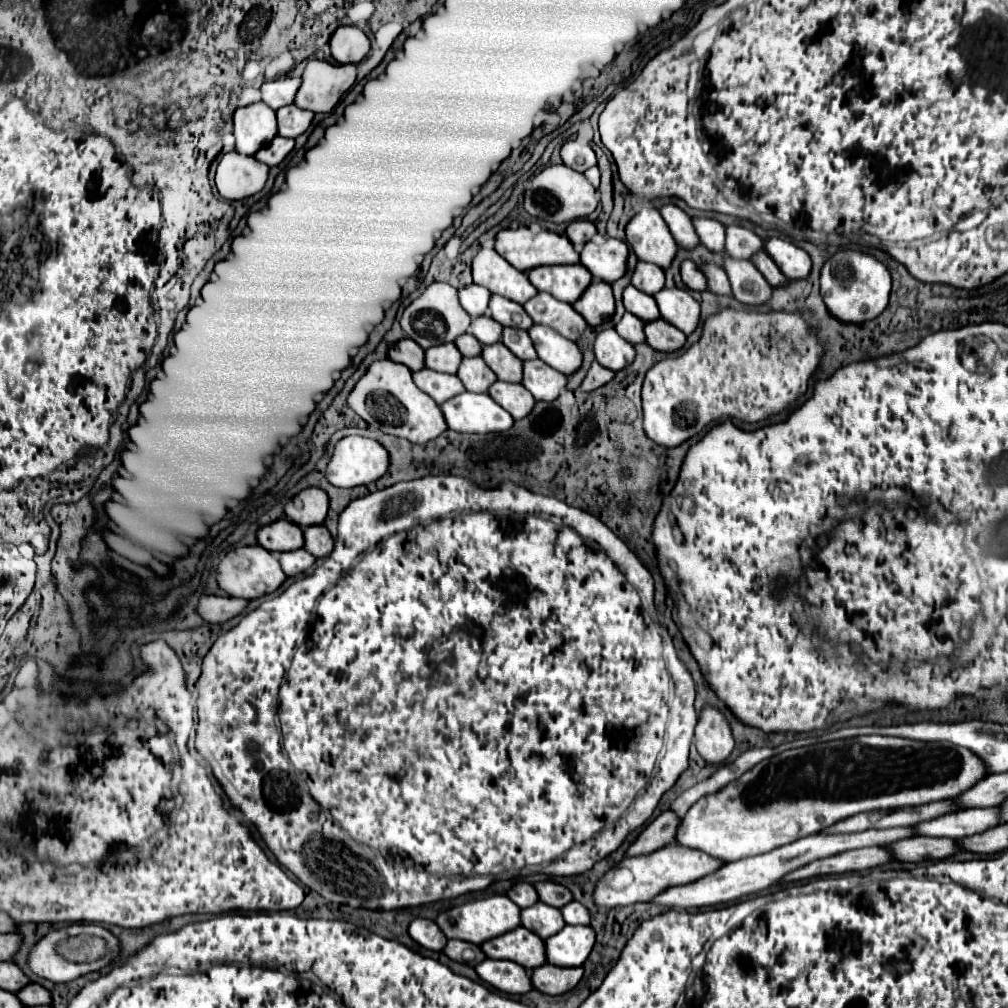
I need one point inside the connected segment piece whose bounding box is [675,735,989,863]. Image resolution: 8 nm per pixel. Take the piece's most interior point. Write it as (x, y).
(797, 793)

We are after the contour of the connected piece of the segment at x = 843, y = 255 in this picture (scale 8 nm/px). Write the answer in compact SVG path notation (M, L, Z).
M839 251L821 269L821 295L823 301L837 317L845 323L861 323L879 317L887 307L891 291L891 275L887 267L871 255L859 251Z

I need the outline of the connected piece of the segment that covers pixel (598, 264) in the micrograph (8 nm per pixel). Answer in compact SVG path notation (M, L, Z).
M607 239L601 245L589 241L581 251L581 265L585 265L595 279L613 283L625 275L627 255L629 247L619 239Z

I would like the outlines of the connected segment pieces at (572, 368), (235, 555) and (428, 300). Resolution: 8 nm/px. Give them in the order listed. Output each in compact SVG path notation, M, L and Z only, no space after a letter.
M533 325L529 329L529 337L535 345L535 351L541 361L551 365L563 375L573 375L581 363L583 363L583 353L573 341L567 341L559 333L555 333L549 327L543 325Z
M251 545L251 547L237 547L229 551L229 555L217 565L217 583L223 591L227 591L231 597L241 597L241 599L257 599L267 593L275 593L287 575L283 573L279 559L275 553L267 551L261 545Z
M433 283L429 285L405 311L401 317L403 331L419 343L423 349L431 349L443 343L453 343L459 335L467 333L471 325L471 317L461 309L461 303L457 301L457 289L447 283Z

